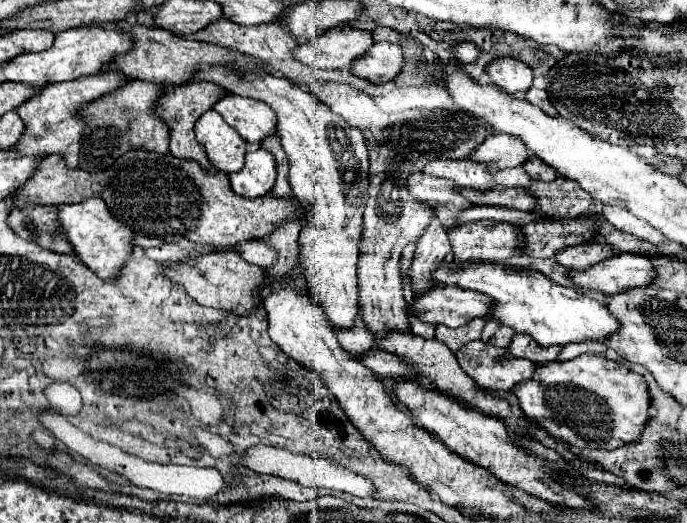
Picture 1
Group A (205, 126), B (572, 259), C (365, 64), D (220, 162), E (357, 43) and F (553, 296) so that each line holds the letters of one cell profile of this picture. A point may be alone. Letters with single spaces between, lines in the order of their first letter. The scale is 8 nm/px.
A D
B
C
E
F

